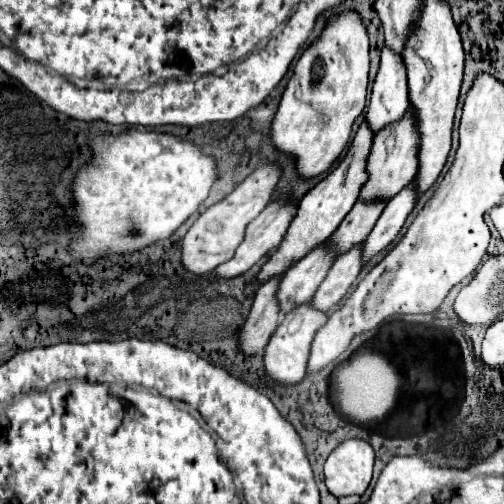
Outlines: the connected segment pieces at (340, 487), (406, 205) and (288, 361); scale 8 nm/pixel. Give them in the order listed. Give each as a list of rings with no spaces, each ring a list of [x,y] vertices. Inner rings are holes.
[[[350,438],[330,452],[324,464],[324,482],[334,496],[364,494],[372,480],[372,466],[372,446],[366,440]]]
[[[414,180],[402,188],[384,208],[382,216],[378,218],[374,230],[368,234],[364,242],[364,262],[368,262],[374,254],[384,250],[388,244],[392,244],[402,230],[408,214],[412,212],[414,204],[418,202],[418,192]]]
[[[312,302],[300,304],[294,310],[290,310],[288,314],[284,314],[284,320],[276,328],[276,332],[272,334],[272,338],[270,338],[270,342],[264,350],[264,368],[266,368],[266,372],[280,384],[286,384],[286,386],[288,384],[298,384],[306,374],[310,344],[314,340],[314,334],[326,322],[328,322],[328,314],[314,308]]]

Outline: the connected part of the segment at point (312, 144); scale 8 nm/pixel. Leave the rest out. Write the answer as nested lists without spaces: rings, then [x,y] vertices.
[[[354,8],[330,16],[320,36],[300,54],[274,116],[270,138],[278,150],[296,158],[302,178],[326,172],[346,148],[352,124],[366,106],[368,70],[370,38],[362,16]]]

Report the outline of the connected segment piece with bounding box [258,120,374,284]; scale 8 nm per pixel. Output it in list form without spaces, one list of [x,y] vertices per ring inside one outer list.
[[[364,120],[344,156],[344,160],[332,172],[328,172],[314,188],[310,188],[304,194],[298,214],[286,232],[286,240],[280,244],[278,252],[274,256],[270,256],[270,260],[262,266],[262,270],[258,274],[260,284],[274,274],[286,272],[296,260],[306,256],[312,250],[312,246],[316,246],[316,244],[320,244],[320,240],[328,240],[332,236],[332,232],[338,228],[338,224],[344,220],[344,216],[350,212],[350,208],[358,200],[364,180],[368,180],[368,156],[372,150],[372,142],[374,142],[374,132],[368,126],[368,122]]]

